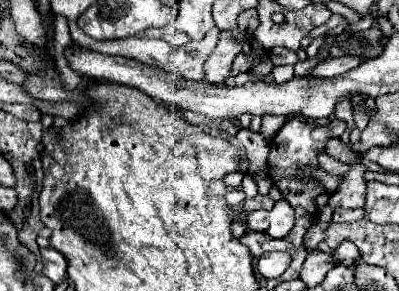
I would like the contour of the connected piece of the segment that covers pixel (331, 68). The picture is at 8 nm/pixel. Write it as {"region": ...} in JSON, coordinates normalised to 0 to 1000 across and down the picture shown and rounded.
{"region":[[[850,196],[850,203],[825,203],[815,216],[799,216],[774,258],[805,258],[805,265],[840,265],[840,258],[855,258],[895,223],[905,223],[910,203],[900,196]]]}

